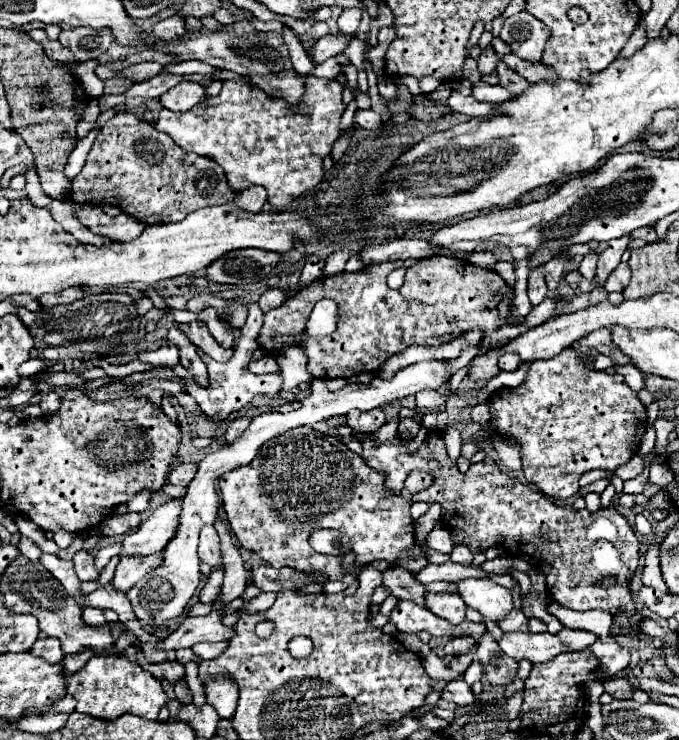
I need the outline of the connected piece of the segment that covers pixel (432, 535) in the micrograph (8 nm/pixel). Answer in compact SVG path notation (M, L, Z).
M436 523L434 525L434 529L428 533L428 537L426 537L426 543L430 543L430 547L434 549L434 551L452 551L452 547L454 547L454 543L452 543L452 539L450 539L450 531L448 529L444 529L444 525L442 523Z

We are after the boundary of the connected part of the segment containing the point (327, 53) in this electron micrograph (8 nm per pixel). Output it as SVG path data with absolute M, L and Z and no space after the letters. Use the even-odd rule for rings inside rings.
M344 33L322 37L320 41L316 41L316 47L312 47L314 63L322 63L334 55L344 53L344 49L350 45L350 41L352 41L352 35L344 35Z

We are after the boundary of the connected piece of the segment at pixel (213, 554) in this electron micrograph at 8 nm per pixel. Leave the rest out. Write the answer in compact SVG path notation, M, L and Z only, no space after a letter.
M206 525L200 529L198 555L208 565L220 565L220 539L212 525Z

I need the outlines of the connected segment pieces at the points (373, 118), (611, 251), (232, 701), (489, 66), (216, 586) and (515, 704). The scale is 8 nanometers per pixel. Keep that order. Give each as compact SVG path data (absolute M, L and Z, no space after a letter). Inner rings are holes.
M358 109L358 111L356 111L356 123L358 123L360 127L364 127L364 129L370 131L377 131L384 125L382 117L380 117L378 113L374 113L372 109L368 109L368 111Z
M624 237L624 239L616 239L616 241L608 243L608 247L600 253L600 259L598 259L598 271L596 271L596 281L598 281L598 285L604 285L606 277L610 275L610 271L618 267L620 257L622 257L622 253L626 251L626 247L628 247L628 237Z
M228 675L208 677L204 681L208 703L218 711L222 719L232 719L238 705L238 685Z
M492 47L482 49L482 55L477 60L481 75L490 74L496 68L497 63L497 56Z
M208 577L206 585L198 593L198 599L202 603L212 603L216 599L216 595L220 593L220 587L222 587L222 577Z
M523 691L515 693L507 701L506 711L508 711L508 718L514 720L522 711Z

